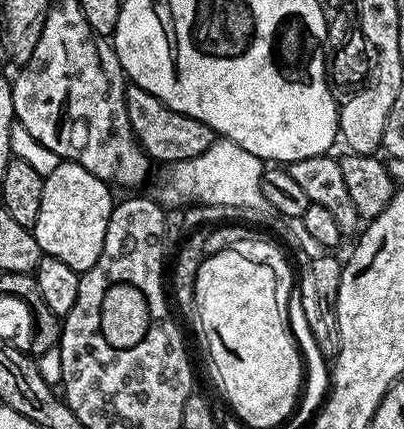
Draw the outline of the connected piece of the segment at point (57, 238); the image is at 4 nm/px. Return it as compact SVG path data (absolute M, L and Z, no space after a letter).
M60 161L53 173L44 178L41 210L37 212L33 228L37 245L44 255L57 257L57 261L65 261L69 269L80 273L97 265L97 257L101 257L101 249L105 245L113 206L110 190L112 188L106 182L80 164Z

